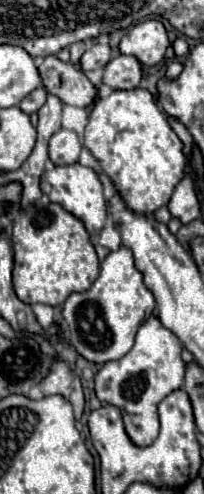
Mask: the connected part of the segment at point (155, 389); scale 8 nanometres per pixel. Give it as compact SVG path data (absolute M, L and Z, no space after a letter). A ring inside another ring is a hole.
M150 315L140 325L134 347L122 359L106 363L96 375L94 389L98 399L122 411L126 433L140 447L150 445L158 435L158 427L160 427L158 413L156 413L158 401L162 401L162 397L166 397L174 389L180 389L184 383L186 365L180 353L182 353L182 345L176 339L176 335L168 331L158 321L156 315Z

